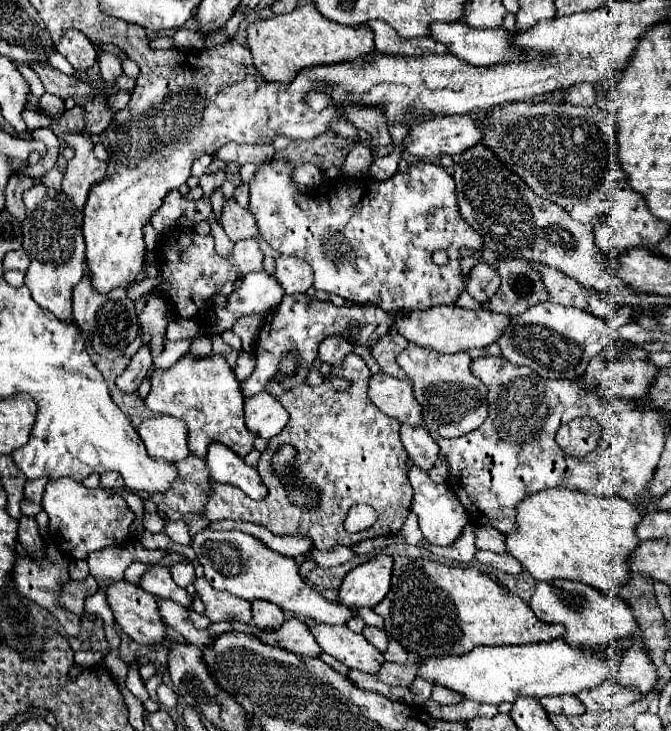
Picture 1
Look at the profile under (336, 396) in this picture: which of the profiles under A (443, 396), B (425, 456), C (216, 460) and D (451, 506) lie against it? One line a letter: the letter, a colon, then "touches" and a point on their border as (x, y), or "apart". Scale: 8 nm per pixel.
A: apart
B: touches (402, 444)
C: touches (243, 490)
D: touches (411, 487)

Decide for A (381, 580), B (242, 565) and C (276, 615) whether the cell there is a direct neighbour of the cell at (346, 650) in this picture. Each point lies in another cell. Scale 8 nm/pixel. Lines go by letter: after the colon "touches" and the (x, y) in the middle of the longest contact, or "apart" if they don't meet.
A: apart
B: touches (325, 623)
C: apart

